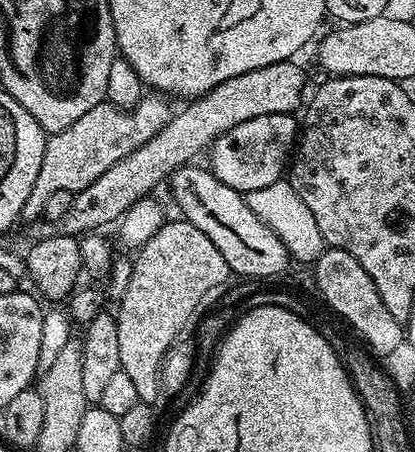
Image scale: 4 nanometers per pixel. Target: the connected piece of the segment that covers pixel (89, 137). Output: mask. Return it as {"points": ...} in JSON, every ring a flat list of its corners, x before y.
{"points":[[159,93,144,94,141,102,130,109,116,107,114,103,106,101,93,105,89,113,73,121,69,129,61,129,48,134,45,145,45,157,41,157,41,169,37,172,37,182,25,200,22,218,35,221,40,218,45,209,45,200,52,193,62,191,77,192,85,189,85,185,93,185,105,169,110,169,129,153,141,149,149,141,149,137,157,137,165,125,169,125,173,114,173,107,168,100]]}

